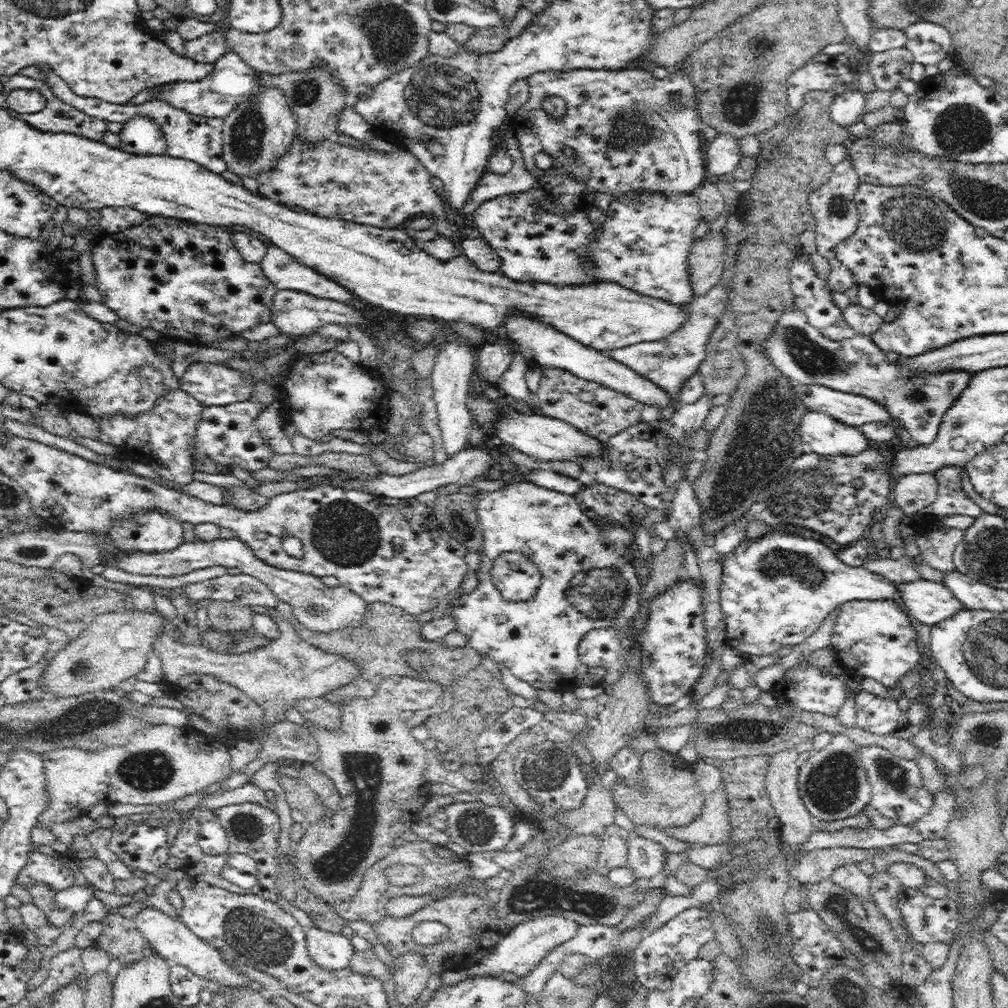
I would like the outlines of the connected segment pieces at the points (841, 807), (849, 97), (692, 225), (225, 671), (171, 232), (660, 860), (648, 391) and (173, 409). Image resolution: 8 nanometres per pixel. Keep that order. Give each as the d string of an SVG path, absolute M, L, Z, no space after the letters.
M833 734L828 745L820 751L811 752L809 758L800 764L798 774L802 803L810 811L815 823L854 816L858 812L863 812L864 807L871 802L871 785L866 769L862 767L858 745L846 735Z
M857 89L835 95L830 106L830 117L834 123L845 128L858 122L865 113L866 93Z
M644 192L614 199L606 212L602 235L586 248L582 259L594 265L594 277L598 281L612 281L644 296L658 298L682 308L694 298L687 256L694 243L696 227L702 219L701 212L701 206L693 194L667 196Z
M268 608L268 610L267 614L278 625L279 636L274 641L269 641L266 646L256 648L252 652L222 654L206 645L196 646L192 642L182 644L162 632L153 642L153 653L160 657L163 665L164 678L161 683L163 686L176 684L186 674L206 674L238 688L251 700L256 701L262 709L266 721L264 726L247 741L236 740L228 745L232 775L243 771L247 764L259 758L261 750L264 749L264 735L274 724L286 720L288 707L295 708L295 704L304 700L303 698L327 696L333 690L353 682L361 672L354 661L335 656L332 652L325 652L305 642L277 609Z
M147 215L140 226L126 228L122 232L103 231L100 240L93 247L93 265L96 271L96 286L99 288L102 301L106 307L114 311L114 314L122 320L142 326L142 328L153 328L168 339L181 339L188 343L196 343L199 346L211 346L214 341L240 337L244 331L249 331L252 327L264 324L271 320L272 308L274 306L274 296L277 288L275 284L268 280L264 274L260 263L251 263L244 260L238 252L234 242L231 240L230 232L223 232L221 228L208 226L206 224L191 223L183 219L171 219L163 216Z
M631 835L628 841L627 866L632 868L638 878L652 878L664 869L666 850L662 844L651 839Z
M507 316L503 320L503 326L506 328L512 343L516 346L516 350L521 351L528 364L533 362L538 364L540 368L559 368L562 371L574 374L578 378L594 381L606 388L624 393L643 405L658 406L661 409L672 405L674 410L680 406L680 402L676 398L671 398L665 390L662 390L660 385L654 384L640 373L634 372L625 364L614 360L609 354L579 343L578 340L556 330L550 324L530 319L528 316Z
M178 387L157 398L157 403L145 413L133 417L124 415L93 417L98 427L95 439L122 449L125 454L124 461L131 459L147 464L166 480L186 486L192 484L194 480L191 445L205 407L202 402Z

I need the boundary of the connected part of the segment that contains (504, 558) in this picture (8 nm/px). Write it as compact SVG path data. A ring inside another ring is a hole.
M502 553L491 568L491 580L500 594L509 601L528 600L540 586L540 571L526 555Z

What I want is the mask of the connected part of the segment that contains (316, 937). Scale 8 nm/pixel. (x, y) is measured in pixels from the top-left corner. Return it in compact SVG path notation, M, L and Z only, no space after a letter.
M316 928L306 929L306 949L310 957L326 971L341 971L349 966L354 946L339 933Z

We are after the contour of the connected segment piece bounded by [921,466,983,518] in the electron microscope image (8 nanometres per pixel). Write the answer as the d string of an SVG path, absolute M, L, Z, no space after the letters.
M944 466L935 472L938 480L937 499L923 508L921 516L944 518L953 514L963 514L976 518L983 510L964 493L961 486L960 471L962 467Z

